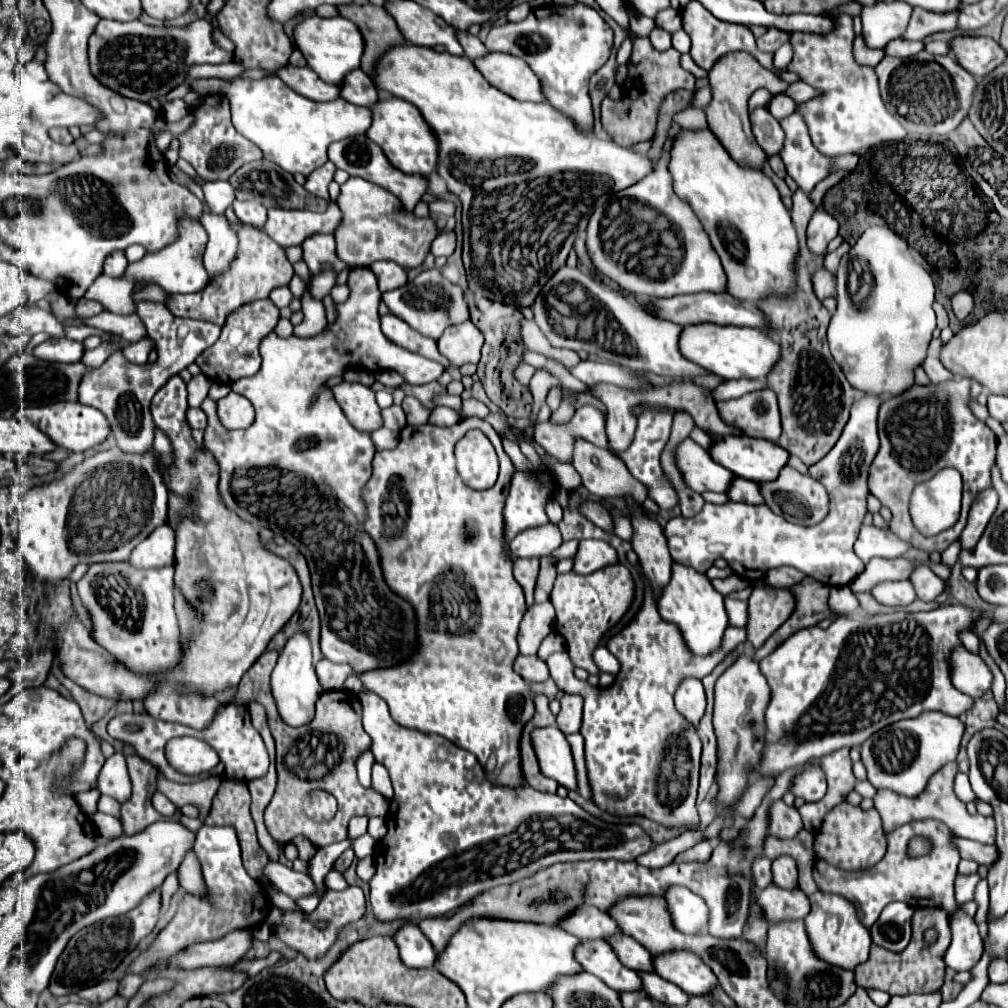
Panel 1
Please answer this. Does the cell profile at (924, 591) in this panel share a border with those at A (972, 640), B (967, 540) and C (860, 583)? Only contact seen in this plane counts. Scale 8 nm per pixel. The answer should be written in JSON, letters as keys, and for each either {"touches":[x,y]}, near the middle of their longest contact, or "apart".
{"A":"apart","B":"apart","C":{"touches":[912,571]}}

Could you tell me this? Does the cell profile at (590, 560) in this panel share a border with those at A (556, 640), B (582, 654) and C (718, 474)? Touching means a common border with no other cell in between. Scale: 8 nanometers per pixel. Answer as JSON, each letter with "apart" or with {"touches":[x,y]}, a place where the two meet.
{"A":"apart","B":{"touches":[594,571]},"C":"apart"}

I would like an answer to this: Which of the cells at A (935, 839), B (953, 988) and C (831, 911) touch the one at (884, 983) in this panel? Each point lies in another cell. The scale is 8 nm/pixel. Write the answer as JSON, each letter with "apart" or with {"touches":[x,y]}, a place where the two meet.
{"A":{"touches":[933,907]},"B":{"touches":[944,978]},"C":{"touches":[865,960]}}

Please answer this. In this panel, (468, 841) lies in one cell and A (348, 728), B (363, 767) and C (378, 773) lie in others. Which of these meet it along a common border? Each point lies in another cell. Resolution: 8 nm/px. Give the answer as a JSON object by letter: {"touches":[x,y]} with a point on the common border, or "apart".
{"A":{"touches":[362,721]},"B":{"touches":[373,755]},"C":{"touches":[389,778]}}

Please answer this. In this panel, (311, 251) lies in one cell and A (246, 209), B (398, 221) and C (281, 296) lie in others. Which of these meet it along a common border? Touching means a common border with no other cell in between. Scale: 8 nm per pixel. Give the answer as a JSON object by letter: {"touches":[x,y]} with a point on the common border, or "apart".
{"A":"apart","B":{"touches":[336,253]},"C":"apart"}

